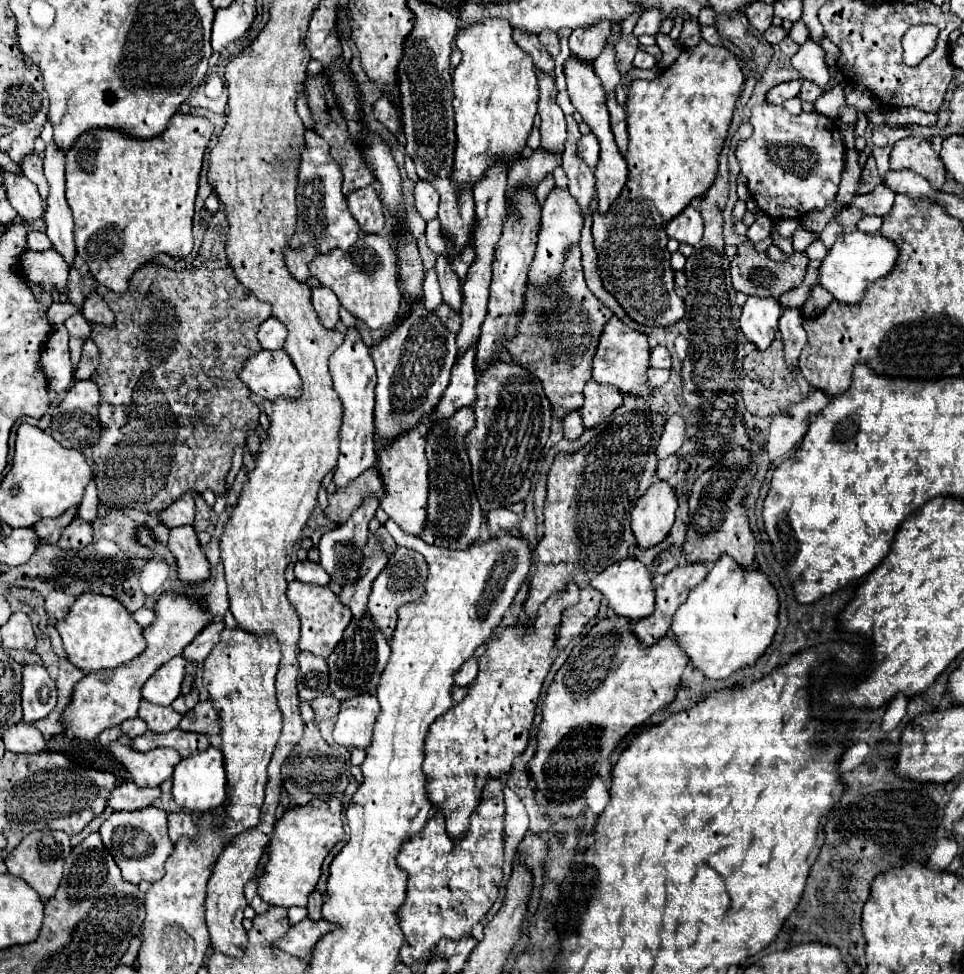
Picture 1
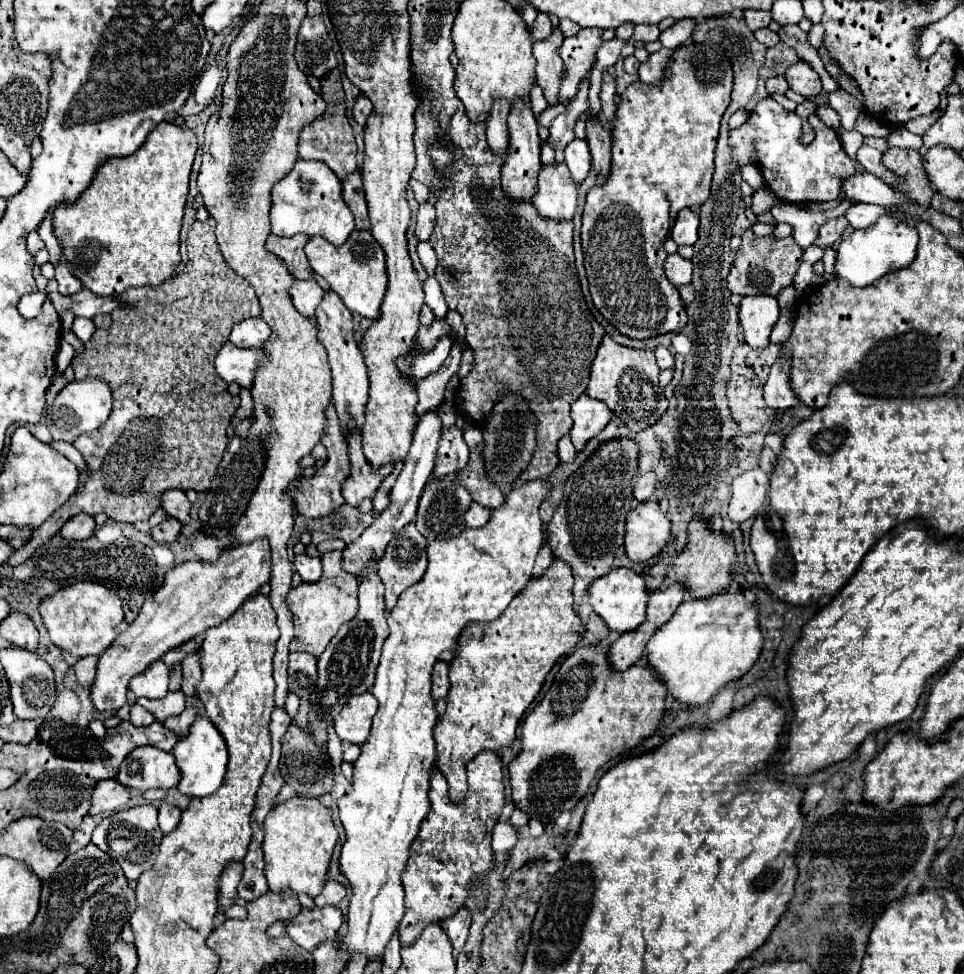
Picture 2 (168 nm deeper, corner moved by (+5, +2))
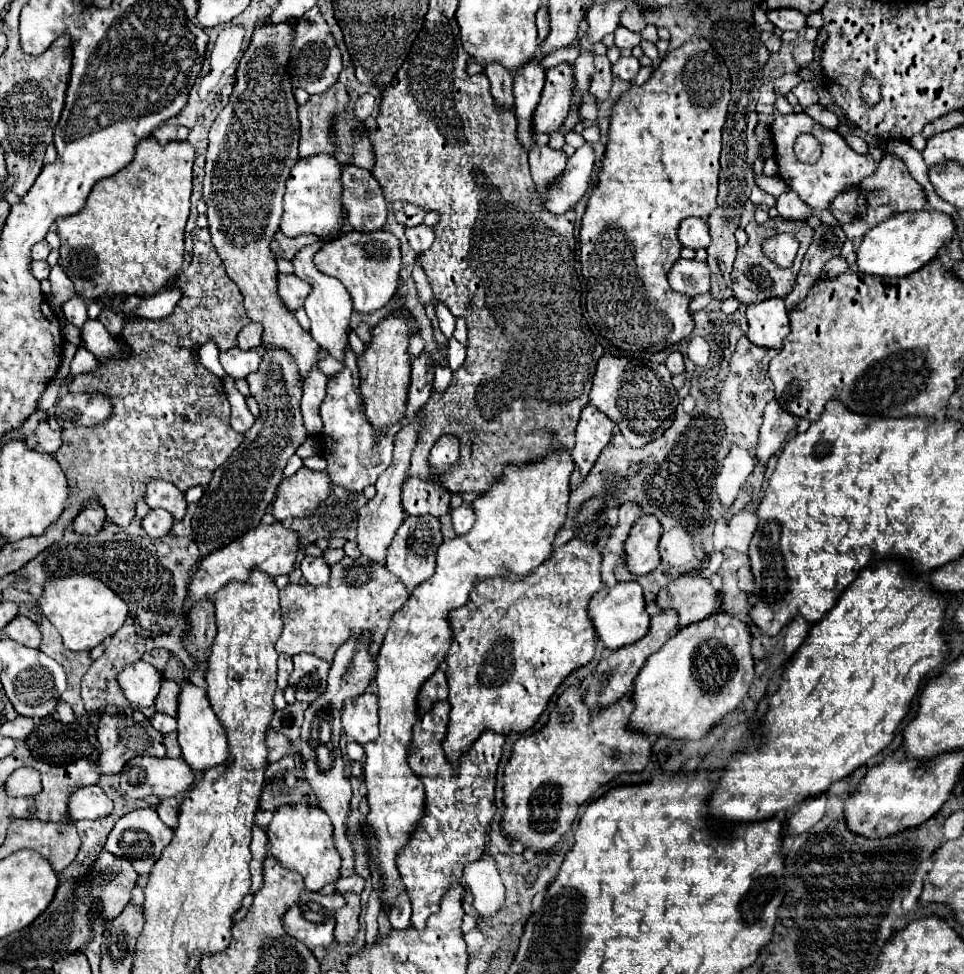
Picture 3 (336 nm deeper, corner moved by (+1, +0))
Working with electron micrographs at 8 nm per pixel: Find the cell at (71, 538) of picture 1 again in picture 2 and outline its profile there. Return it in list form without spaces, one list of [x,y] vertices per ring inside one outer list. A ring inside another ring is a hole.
[[[79,513],[75,517],[71,517],[67,521],[67,525],[63,525],[61,535],[65,539],[89,539],[95,531],[95,519],[91,515]]]

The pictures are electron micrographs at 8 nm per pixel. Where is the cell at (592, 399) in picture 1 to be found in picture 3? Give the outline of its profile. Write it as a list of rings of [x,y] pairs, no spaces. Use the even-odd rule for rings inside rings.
[[[587,405],[581,411],[577,425],[577,443],[571,451],[571,457],[579,465],[581,475],[587,475],[587,471],[593,467],[599,451],[603,451],[603,447],[609,443],[613,427],[615,423],[607,415],[599,413],[599,409],[595,409],[593,405]]]

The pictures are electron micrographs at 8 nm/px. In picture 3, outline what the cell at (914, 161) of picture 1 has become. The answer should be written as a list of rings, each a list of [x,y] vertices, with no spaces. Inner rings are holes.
[[[887,153],[877,171],[863,179],[861,189],[869,191],[869,205],[891,205],[895,213],[901,211],[921,211],[927,205],[923,187],[911,177],[907,165],[897,157]]]

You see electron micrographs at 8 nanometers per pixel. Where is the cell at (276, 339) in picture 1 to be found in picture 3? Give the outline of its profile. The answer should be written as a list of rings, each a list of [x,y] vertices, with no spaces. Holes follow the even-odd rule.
[[[249,323],[249,325],[245,325],[245,327],[239,331],[239,335],[237,335],[237,339],[239,339],[239,347],[241,347],[243,351],[259,347],[259,343],[261,343],[261,335],[263,335],[263,327],[261,327],[261,323]]]

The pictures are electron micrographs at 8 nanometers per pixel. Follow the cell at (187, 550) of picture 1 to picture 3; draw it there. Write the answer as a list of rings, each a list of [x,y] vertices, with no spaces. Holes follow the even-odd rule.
[[[151,509],[151,513],[141,521],[145,533],[153,539],[161,539],[161,537],[169,535],[173,523],[175,523],[175,519],[171,517],[169,511],[155,511],[155,509]]]

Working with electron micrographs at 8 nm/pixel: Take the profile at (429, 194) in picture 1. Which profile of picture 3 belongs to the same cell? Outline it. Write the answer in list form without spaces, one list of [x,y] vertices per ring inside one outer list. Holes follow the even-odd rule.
[[[421,223],[421,225],[415,225],[415,227],[407,227],[405,235],[407,235],[409,245],[413,247],[415,253],[427,251],[427,249],[433,245],[433,241],[435,241],[435,231],[433,231],[433,227],[427,227],[427,225],[423,225],[423,223]]]

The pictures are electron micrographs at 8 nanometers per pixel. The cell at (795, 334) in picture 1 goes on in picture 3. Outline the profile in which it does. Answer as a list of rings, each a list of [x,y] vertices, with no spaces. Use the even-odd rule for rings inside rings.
[[[771,399],[765,407],[763,413],[763,425],[761,425],[761,435],[759,435],[759,445],[755,449],[757,459],[761,465],[769,461],[771,455],[775,455],[785,437],[797,427],[797,417],[787,413],[775,399]]]

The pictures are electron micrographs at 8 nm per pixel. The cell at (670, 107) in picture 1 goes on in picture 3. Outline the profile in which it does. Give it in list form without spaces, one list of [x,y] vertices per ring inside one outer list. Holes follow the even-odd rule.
[[[691,37],[683,47],[679,47],[679,49],[665,55],[665,59],[657,65],[657,69],[653,71],[653,75],[649,77],[649,81],[645,85],[641,85],[641,87],[633,85],[613,105],[611,125],[609,125],[609,141],[607,141],[607,151],[605,151],[605,159],[603,159],[601,173],[599,173],[599,185],[593,189],[593,193],[589,197],[587,211],[585,211],[583,223],[581,223],[579,239],[581,239],[583,277],[585,277],[585,283],[587,283],[587,311],[589,311],[591,319],[595,321],[599,333],[611,345],[619,347],[621,351],[653,352],[655,351],[653,345],[661,345],[661,347],[675,345],[675,343],[679,343],[681,339],[685,339],[693,331],[693,319],[691,319],[689,309],[687,309],[689,297],[681,295],[681,293],[677,293],[677,291],[673,291],[669,287],[667,273],[669,273],[671,265],[679,259],[679,251],[681,251],[681,243],[677,239],[679,223],[685,217],[707,217],[707,215],[711,215],[711,211],[718,205],[715,203],[715,197],[718,194],[721,129],[723,129],[723,123],[725,123],[725,117],[727,117],[729,89],[731,89],[731,79],[729,79],[729,71],[727,71],[727,65],[723,63],[723,59],[717,55],[717,51],[711,47],[711,43],[707,39]]]

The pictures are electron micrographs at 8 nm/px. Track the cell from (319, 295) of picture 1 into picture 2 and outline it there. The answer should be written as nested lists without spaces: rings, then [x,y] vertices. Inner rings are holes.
[[[295,279],[293,285],[289,287],[289,295],[293,299],[295,309],[305,315],[305,317],[313,317],[315,307],[319,305],[321,297],[323,297],[323,289],[319,287],[317,281],[307,279],[307,281],[299,281]]]

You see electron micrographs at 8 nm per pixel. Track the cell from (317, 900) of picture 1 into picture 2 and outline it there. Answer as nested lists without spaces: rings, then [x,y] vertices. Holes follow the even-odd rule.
[[[327,881],[323,891],[315,897],[315,905],[337,905],[345,897],[347,889],[339,881]]]

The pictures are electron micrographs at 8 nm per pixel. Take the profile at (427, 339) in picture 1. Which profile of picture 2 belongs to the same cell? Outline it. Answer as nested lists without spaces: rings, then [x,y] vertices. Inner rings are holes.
[[[443,335],[433,351],[423,353],[423,351],[419,351],[419,347],[415,347],[411,351],[411,355],[401,357],[397,361],[397,365],[399,365],[399,369],[403,373],[411,375],[415,381],[417,379],[423,379],[423,377],[435,373],[443,365],[443,361],[447,359],[447,355],[451,351],[451,345],[453,345],[452,337],[450,335]]]

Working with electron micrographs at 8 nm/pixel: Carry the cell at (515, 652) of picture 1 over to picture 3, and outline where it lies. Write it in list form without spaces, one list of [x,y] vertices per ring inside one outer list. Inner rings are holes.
[[[571,539],[567,545],[553,551],[553,555],[539,565],[527,579],[509,583],[505,579],[485,579],[471,591],[469,601],[453,609],[449,615],[453,627],[453,645],[445,657],[449,681],[449,725],[443,741],[447,761],[457,767],[463,753],[481,737],[483,731],[509,735],[511,731],[527,731],[543,713],[549,697],[557,685],[577,667],[589,663],[595,655],[597,633],[589,617],[591,597],[603,589],[601,581],[601,555],[587,541]]]

